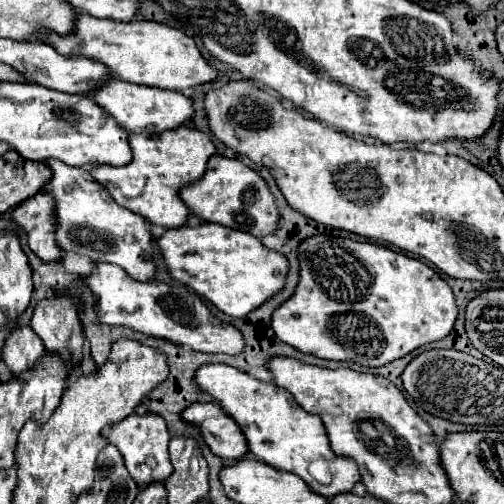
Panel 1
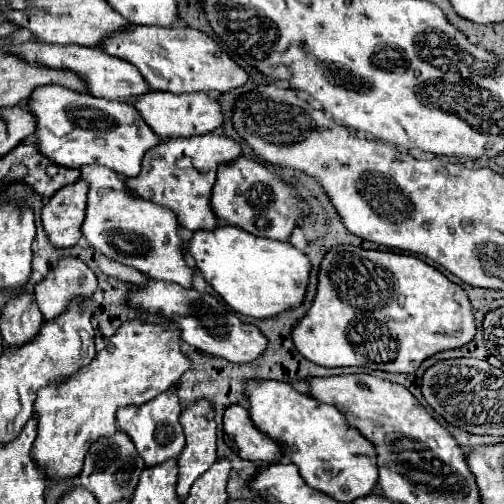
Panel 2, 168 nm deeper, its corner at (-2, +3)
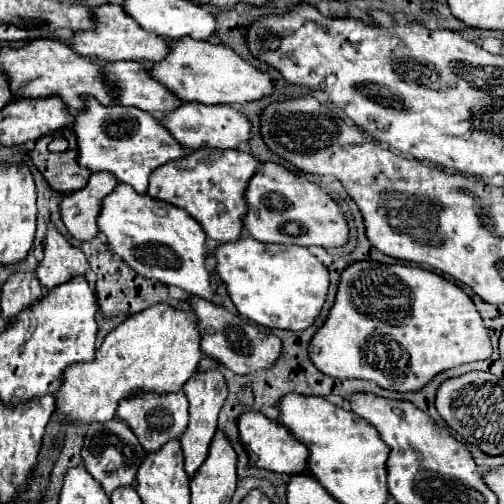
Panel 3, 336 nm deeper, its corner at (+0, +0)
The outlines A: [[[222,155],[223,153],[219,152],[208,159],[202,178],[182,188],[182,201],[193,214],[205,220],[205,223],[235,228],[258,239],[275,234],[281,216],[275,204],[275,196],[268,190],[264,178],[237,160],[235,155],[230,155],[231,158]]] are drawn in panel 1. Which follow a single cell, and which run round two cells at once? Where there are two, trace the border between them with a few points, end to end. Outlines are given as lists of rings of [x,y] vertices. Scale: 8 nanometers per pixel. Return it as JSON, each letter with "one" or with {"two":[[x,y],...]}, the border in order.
{"A":"one"}

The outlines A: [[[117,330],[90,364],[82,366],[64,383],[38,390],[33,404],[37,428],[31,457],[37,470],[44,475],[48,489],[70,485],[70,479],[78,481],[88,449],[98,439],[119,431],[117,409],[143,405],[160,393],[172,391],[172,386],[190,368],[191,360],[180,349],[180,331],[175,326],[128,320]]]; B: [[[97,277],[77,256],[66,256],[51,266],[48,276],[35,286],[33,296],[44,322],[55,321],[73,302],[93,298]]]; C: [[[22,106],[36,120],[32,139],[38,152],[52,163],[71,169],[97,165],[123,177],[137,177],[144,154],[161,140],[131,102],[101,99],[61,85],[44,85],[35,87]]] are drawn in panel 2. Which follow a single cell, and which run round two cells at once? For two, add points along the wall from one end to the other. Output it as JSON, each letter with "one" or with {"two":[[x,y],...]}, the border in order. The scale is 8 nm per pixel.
{"A":"one","B":"one","C":"one"}

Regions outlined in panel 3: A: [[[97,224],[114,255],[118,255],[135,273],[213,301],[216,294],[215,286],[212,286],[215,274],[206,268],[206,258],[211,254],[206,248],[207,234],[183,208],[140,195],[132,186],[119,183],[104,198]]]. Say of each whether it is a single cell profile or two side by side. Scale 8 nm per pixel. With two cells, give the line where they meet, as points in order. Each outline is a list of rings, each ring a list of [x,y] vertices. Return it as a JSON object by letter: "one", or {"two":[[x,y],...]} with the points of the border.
{"A":"one"}

